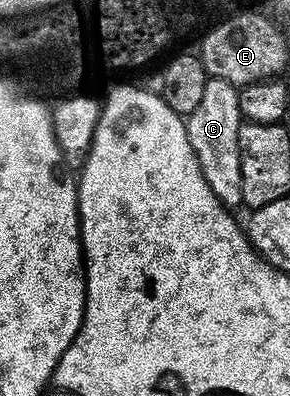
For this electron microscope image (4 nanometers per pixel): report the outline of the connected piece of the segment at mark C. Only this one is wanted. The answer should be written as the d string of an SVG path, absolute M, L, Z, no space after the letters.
M210 78L203 91L203 101L185 118L191 148L199 160L203 180L227 208L240 207L243 196L243 176L239 172L239 128L242 124L239 90L227 80Z

